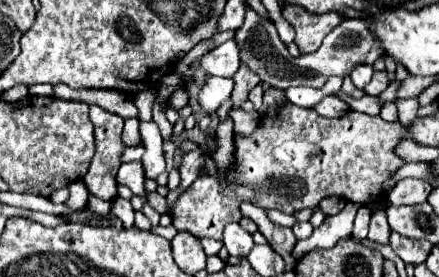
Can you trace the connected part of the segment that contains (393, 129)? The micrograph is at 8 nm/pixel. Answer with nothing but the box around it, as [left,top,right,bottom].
[174,104,400,240]

